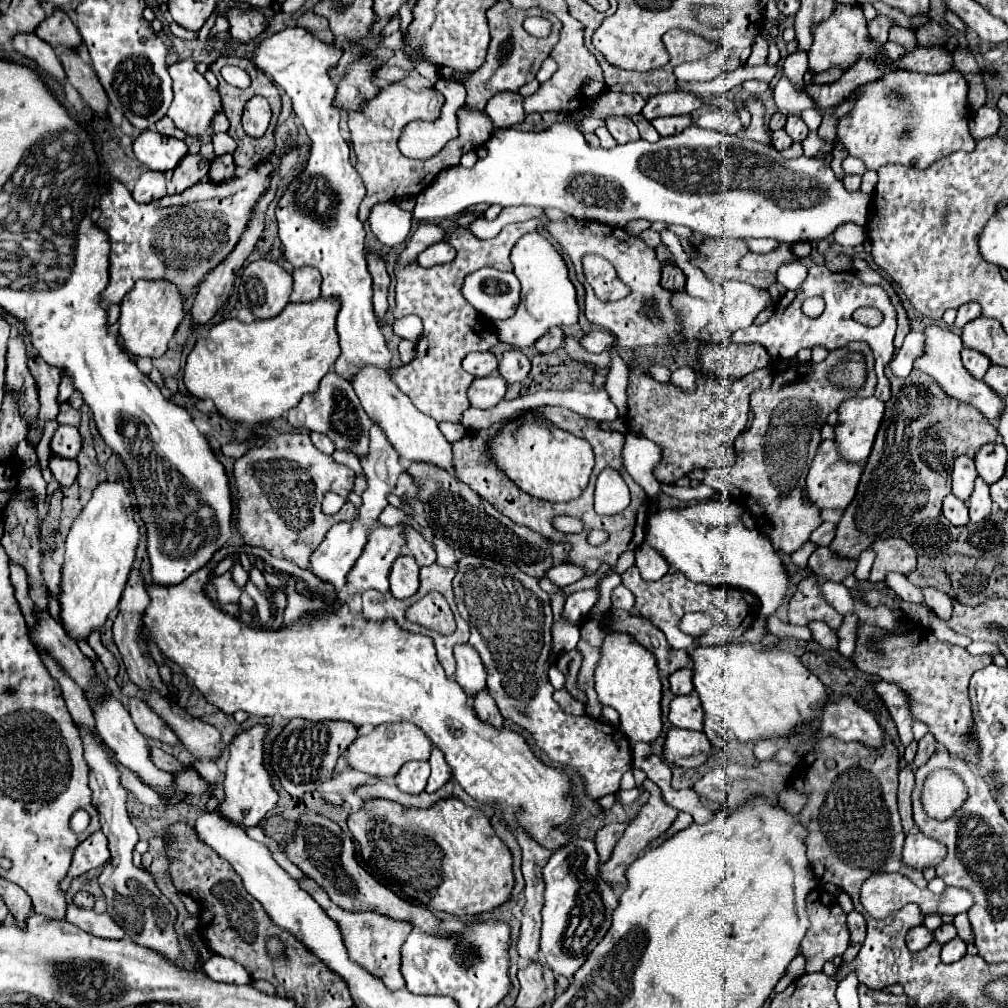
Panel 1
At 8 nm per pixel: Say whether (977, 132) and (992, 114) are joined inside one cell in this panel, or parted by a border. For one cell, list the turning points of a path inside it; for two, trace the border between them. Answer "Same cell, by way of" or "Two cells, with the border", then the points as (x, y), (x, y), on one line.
Same cell, by way of (983, 123)

